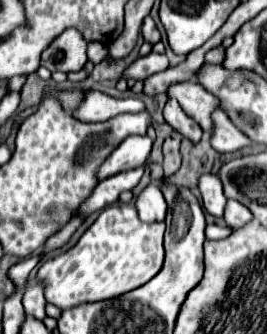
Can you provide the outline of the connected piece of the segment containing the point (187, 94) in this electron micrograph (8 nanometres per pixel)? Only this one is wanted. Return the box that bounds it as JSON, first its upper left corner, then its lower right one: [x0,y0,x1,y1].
[166,81,218,133]

